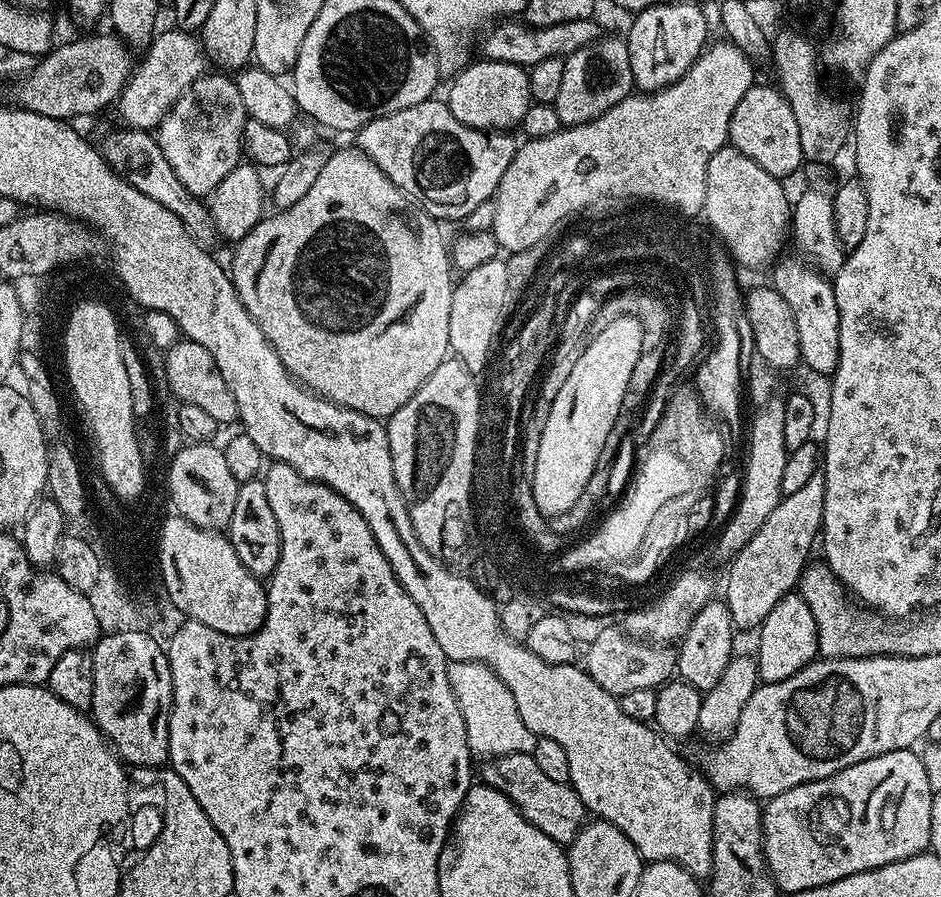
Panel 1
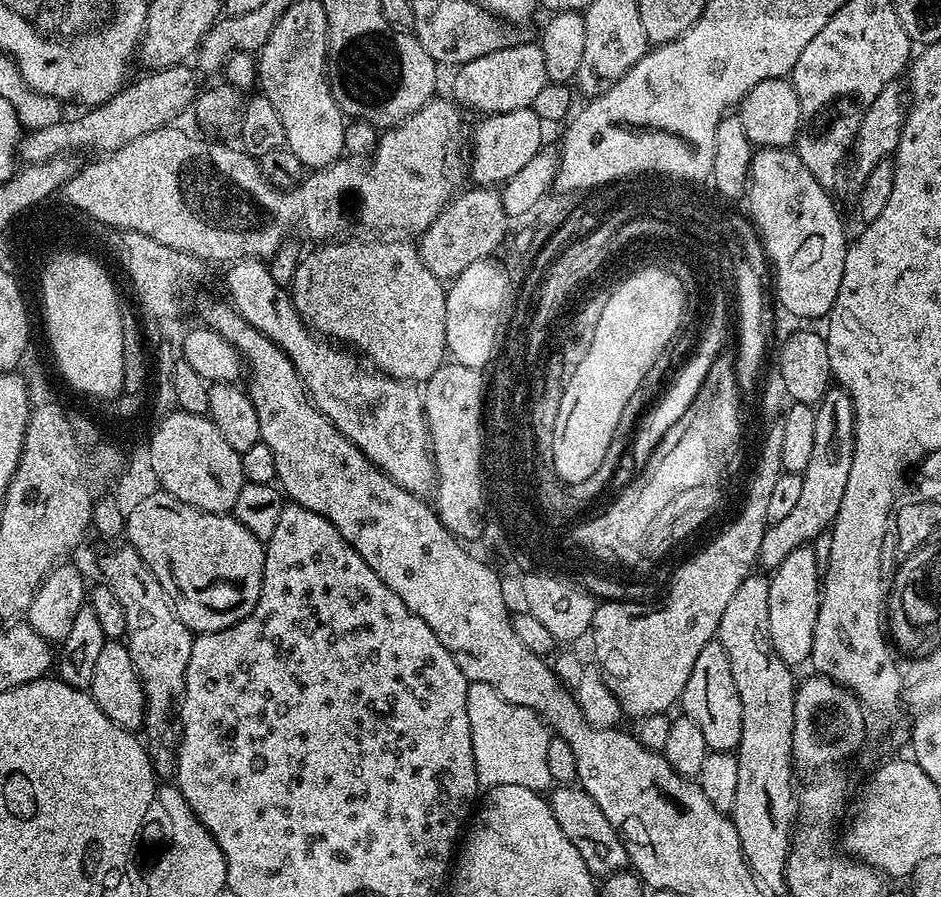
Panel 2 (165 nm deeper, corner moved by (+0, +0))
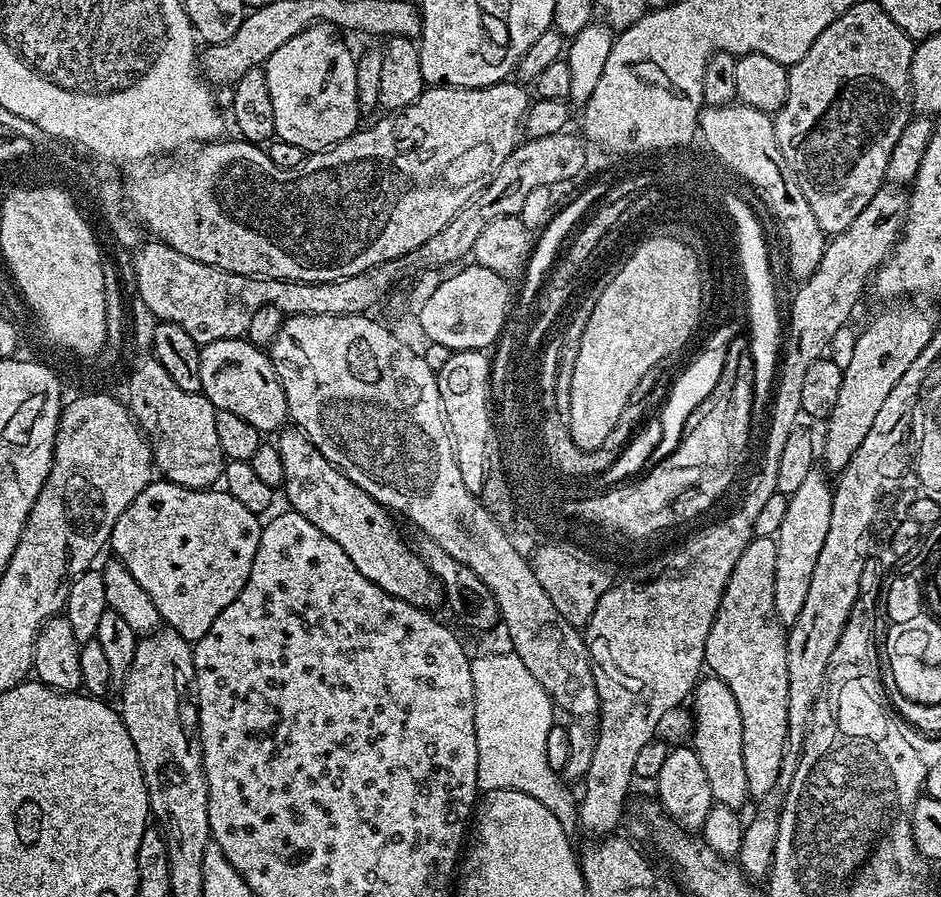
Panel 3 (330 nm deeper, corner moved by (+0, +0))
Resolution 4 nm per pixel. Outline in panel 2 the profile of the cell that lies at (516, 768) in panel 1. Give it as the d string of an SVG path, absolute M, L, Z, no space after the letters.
M579 786L553 787L547 797L547 802L552 807L558 826L562 826L562 834L566 834L570 842L574 842L574 850L582 854L593 877L612 876L615 872L625 871L629 867L630 861L628 852L624 849L623 840L614 830L614 826L606 822L606 814L598 810L598 802L594 802L594 798L590 798L590 794L586 794L583 788Z

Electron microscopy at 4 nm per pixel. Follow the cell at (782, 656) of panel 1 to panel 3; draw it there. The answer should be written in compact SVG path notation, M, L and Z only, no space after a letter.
M816 466L806 474L802 486L798 486L798 490L794 490L794 494L788 497L786 518L782 518L782 526L774 537L778 550L778 566L774 570L774 610L785 626L796 621L802 605L806 603L806 593L810 590L810 574L814 574L818 553L821 552L822 542L826 542L826 533L830 530L833 485L827 478L829 479Z

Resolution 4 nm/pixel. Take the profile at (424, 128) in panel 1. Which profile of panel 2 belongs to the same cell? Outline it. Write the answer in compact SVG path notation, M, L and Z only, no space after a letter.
M532 107L510 110L509 113L494 113L485 115L484 120L476 129L471 129L470 142L472 138L472 181L476 186L500 186L505 180L510 179L514 174L518 174L518 170L522 170L522 166L526 166L526 162L530 162L530 158L534 158L534 154L538 154L540 149L545 147L544 140L545 125L538 118L538 114L534 114Z

